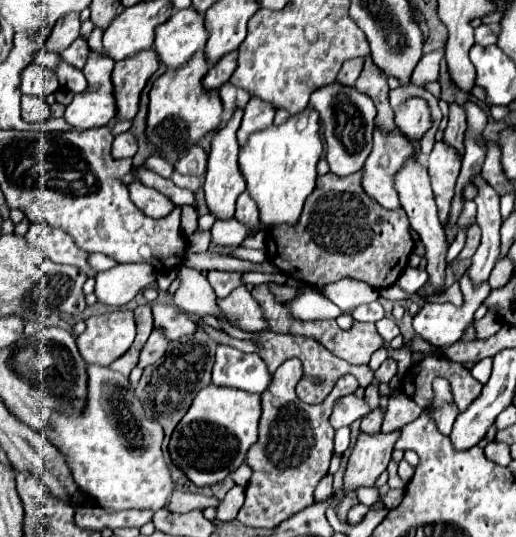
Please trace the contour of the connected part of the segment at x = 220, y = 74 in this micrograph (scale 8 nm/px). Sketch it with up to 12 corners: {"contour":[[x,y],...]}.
{"contour":[[238,52],[222,56],[204,76],[202,86],[216,90],[236,70]]}

